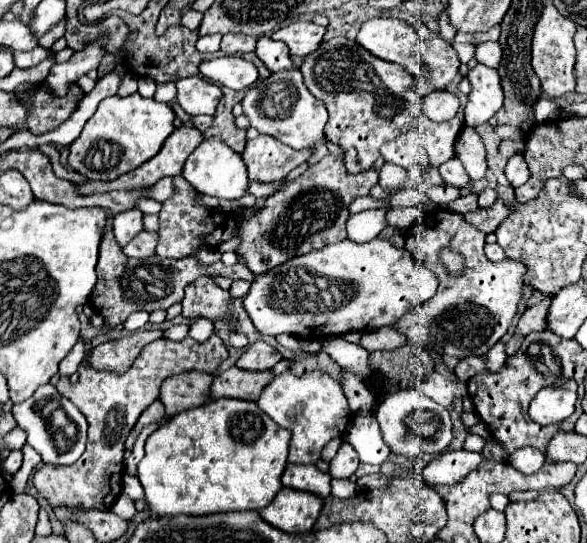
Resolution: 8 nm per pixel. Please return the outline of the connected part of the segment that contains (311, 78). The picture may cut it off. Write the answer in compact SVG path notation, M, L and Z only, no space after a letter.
M344 35L320 43L316 51L304 57L300 71L310 93L326 103L330 113L326 123L326 139L346 151L344 163L350 173L370 169L380 157L380 147L398 135L406 135L406 131L418 131L422 135L432 167L440 167L444 161L454 157L454 143L464 123L460 119L432 121L426 117L424 97L428 93L422 95L412 91L412 87L422 87L422 91L430 87L430 91L434 91L434 85L424 77L416 77L398 63L370 55L364 47L358 47L354 39Z

